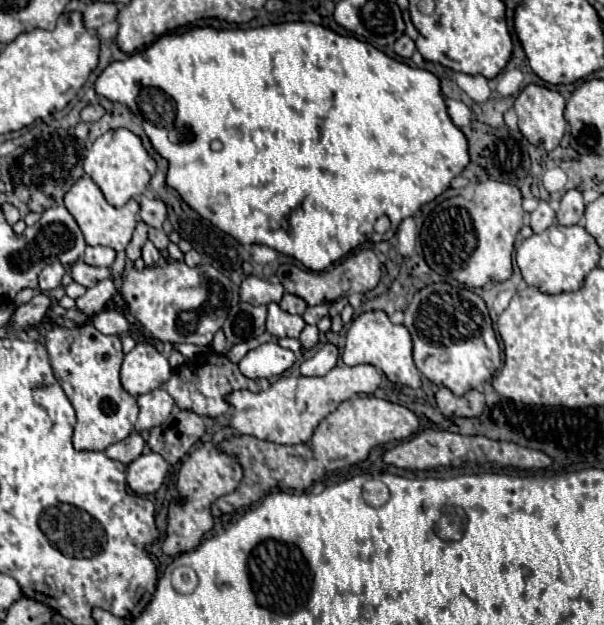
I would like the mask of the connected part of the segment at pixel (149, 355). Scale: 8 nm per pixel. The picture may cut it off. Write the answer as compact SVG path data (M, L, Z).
M140 342L124 356L124 364L120 370L120 382L124 390L132 396L140 396L160 388L172 376L172 368L168 360L146 342Z

